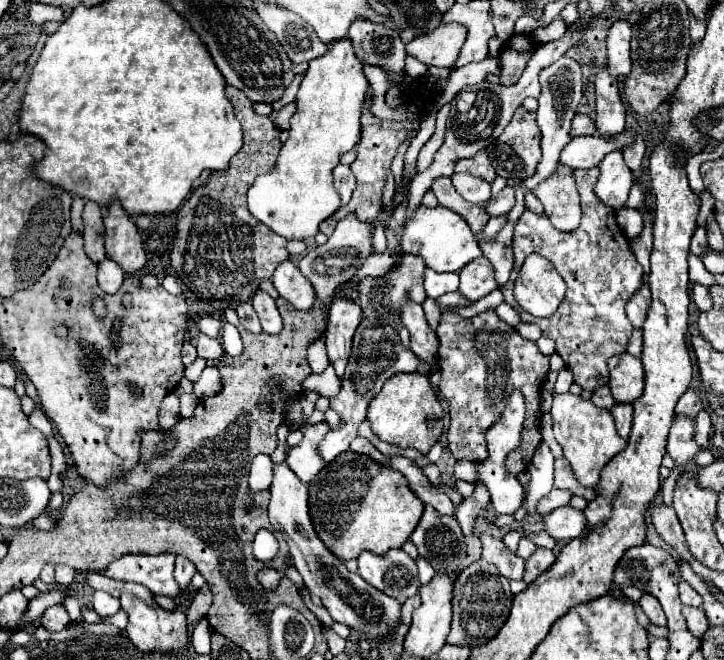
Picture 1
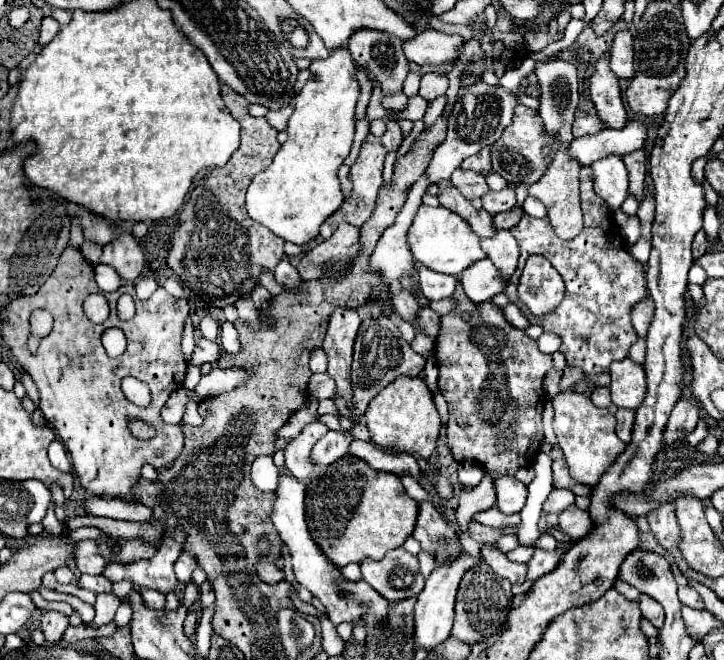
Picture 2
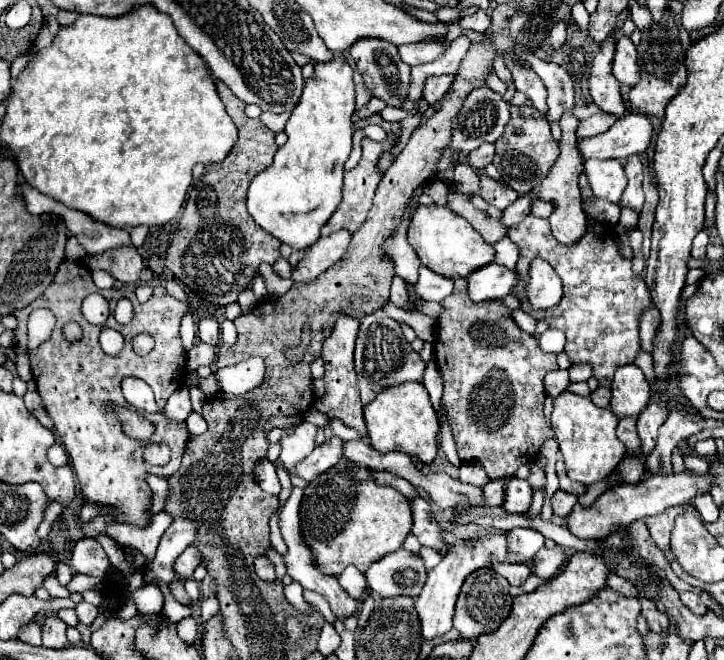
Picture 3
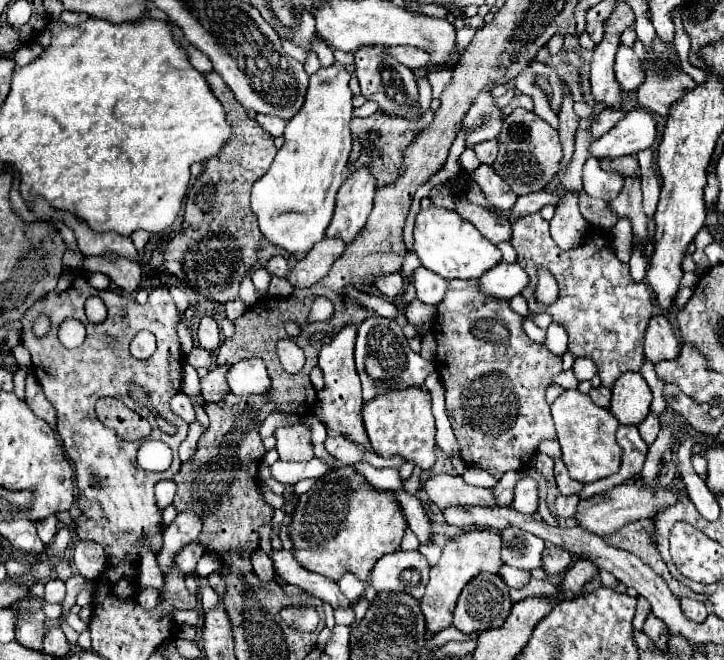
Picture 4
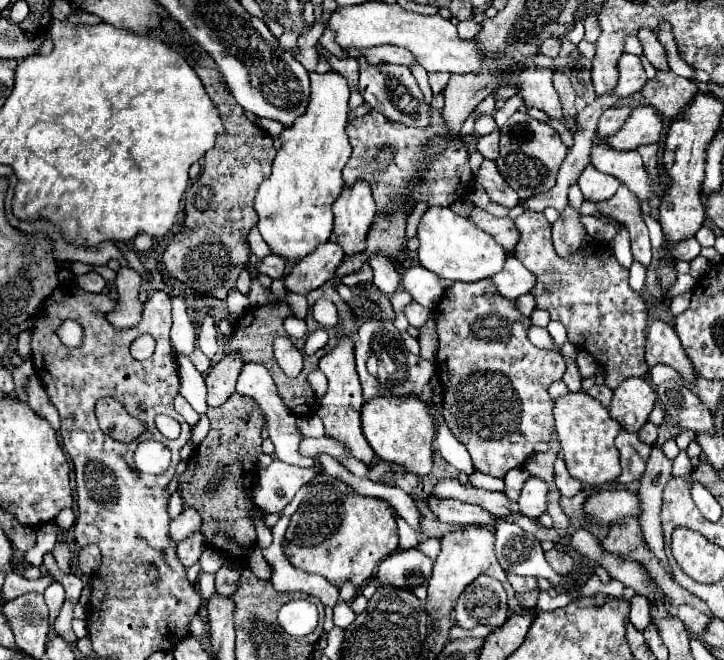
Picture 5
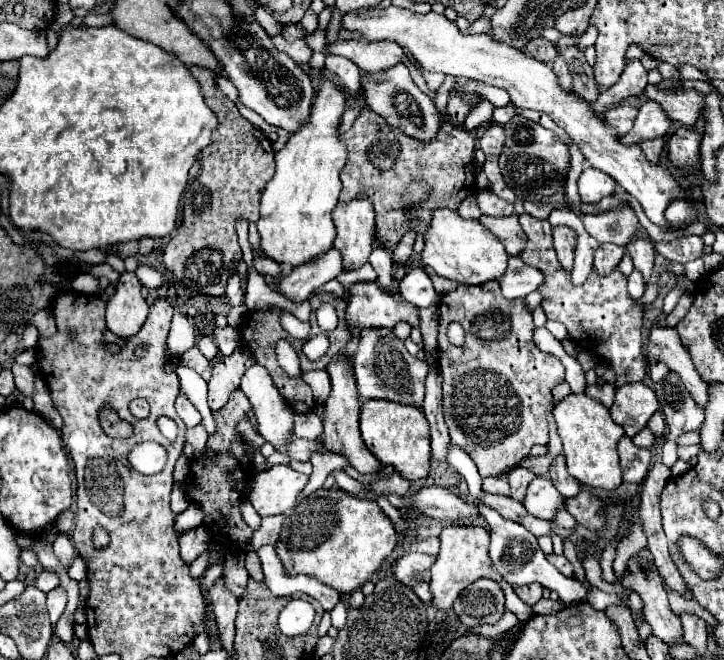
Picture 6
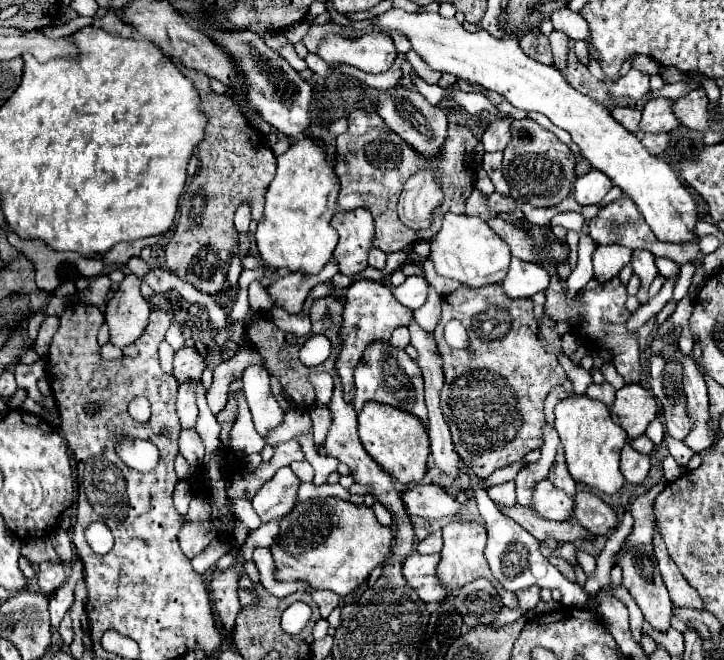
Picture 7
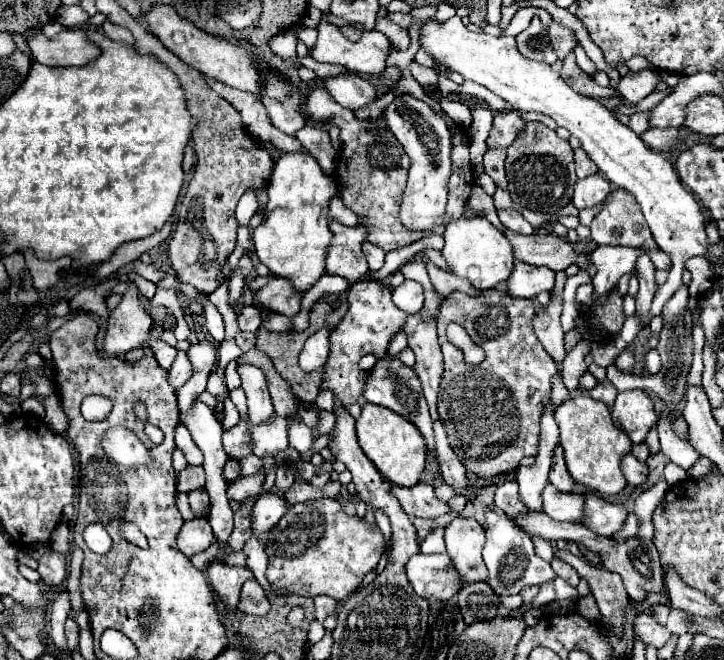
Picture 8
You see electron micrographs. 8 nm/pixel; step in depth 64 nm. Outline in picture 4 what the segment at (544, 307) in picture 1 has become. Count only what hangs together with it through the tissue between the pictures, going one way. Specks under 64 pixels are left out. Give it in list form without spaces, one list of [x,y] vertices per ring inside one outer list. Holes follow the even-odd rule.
[[[540,270],[540,300],[544,304],[552,304],[554,298],[558,298],[558,284],[550,278],[552,276],[546,270]]]

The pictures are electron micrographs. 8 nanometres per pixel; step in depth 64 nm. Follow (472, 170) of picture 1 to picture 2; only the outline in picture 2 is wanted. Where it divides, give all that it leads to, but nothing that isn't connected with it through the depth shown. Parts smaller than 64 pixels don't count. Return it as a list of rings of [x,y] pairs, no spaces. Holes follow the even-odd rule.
[[[482,148],[478,154],[466,158],[460,166],[466,168],[466,170],[474,170],[474,172],[478,172],[478,174],[490,170],[490,168],[492,168],[492,164],[490,164],[490,148]]]

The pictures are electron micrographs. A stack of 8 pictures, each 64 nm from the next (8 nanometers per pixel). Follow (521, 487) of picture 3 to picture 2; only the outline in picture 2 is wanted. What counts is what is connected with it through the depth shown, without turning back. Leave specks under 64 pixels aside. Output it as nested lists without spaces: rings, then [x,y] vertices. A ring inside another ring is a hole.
[[[500,476],[494,480],[496,484],[496,494],[498,494],[498,508],[504,514],[514,514],[520,512],[522,506],[526,504],[526,484],[516,480],[514,476]]]

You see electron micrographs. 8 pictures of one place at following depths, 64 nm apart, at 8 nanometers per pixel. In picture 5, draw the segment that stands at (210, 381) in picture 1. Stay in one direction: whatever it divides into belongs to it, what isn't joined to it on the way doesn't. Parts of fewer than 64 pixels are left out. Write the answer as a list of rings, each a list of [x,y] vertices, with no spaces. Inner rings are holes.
[[[248,362],[244,364],[242,368],[242,374],[238,376],[238,384],[236,384],[236,390],[240,394],[246,394],[250,396],[262,410],[262,416],[264,416],[264,426],[268,428],[268,438],[272,440],[272,444],[276,446],[276,456],[286,462],[286,464],[292,464],[292,466],[302,466],[302,468],[310,468],[314,464],[312,458],[304,458],[300,456],[298,452],[298,444],[302,440],[302,434],[298,432],[296,428],[296,416],[284,406],[278,390],[276,390],[276,384],[270,376],[270,372],[262,366],[262,364],[254,364],[254,362]]]

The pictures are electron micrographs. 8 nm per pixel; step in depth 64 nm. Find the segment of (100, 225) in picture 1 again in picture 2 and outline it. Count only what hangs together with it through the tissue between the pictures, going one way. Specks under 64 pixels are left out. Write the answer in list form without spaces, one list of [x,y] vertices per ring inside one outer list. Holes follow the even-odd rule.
[[[84,242],[84,246],[82,246],[82,256],[84,256],[90,264],[96,264],[98,258],[100,258],[100,254],[102,254],[102,248],[100,248],[98,244]]]

